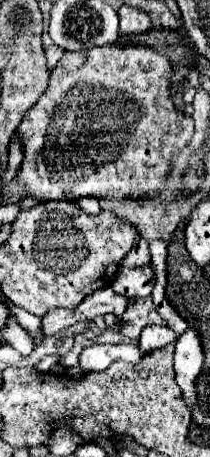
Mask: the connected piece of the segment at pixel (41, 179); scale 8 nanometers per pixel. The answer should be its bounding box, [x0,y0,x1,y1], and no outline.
[17,43,193,201]

